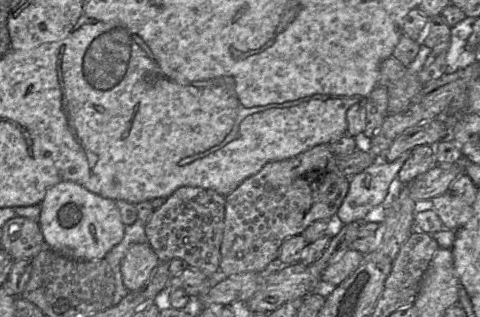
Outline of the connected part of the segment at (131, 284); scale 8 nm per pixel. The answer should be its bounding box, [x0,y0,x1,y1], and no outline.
[121,243,161,292]

